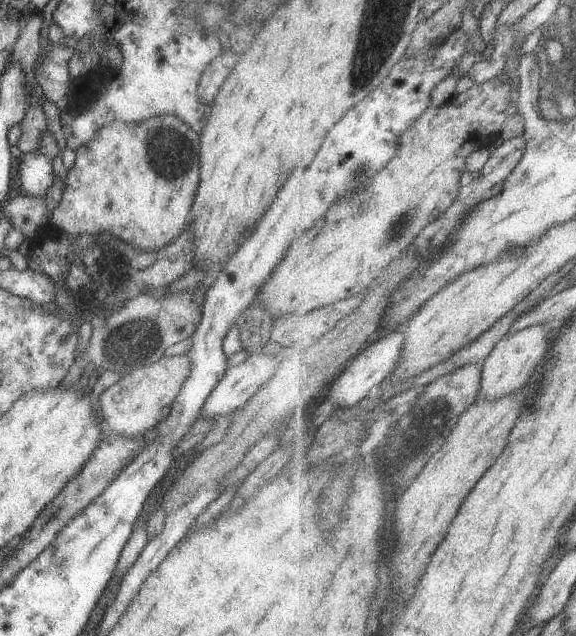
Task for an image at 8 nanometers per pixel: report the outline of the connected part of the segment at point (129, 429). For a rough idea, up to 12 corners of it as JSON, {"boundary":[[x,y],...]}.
{"boundary":[[186,353],[136,368],[98,396],[104,431],[158,423],[189,374]]}

